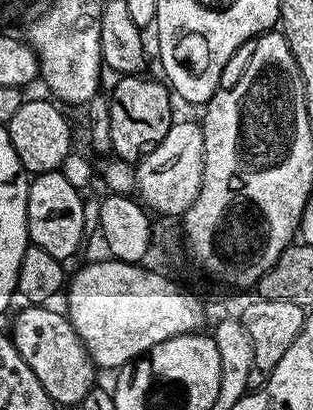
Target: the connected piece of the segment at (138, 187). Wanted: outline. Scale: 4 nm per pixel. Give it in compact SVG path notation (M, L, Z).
M172 121L165 140L161 140L161 144L157 144L157 148L153 148L153 152L149 152L149 156L139 159L135 166L135 190L137 191L138 201L142 203L148 211L154 212L156 215L158 215L157 213L164 214L164 216L167 217L164 219L175 220L191 207L193 200L197 200L197 192L201 192L202 187L203 127L198 121Z

